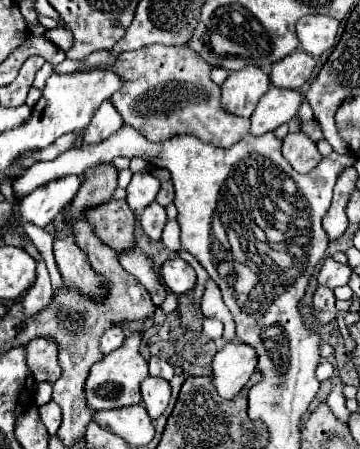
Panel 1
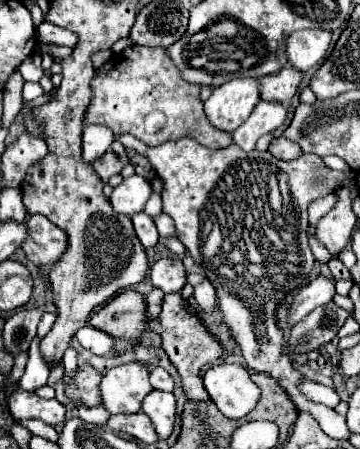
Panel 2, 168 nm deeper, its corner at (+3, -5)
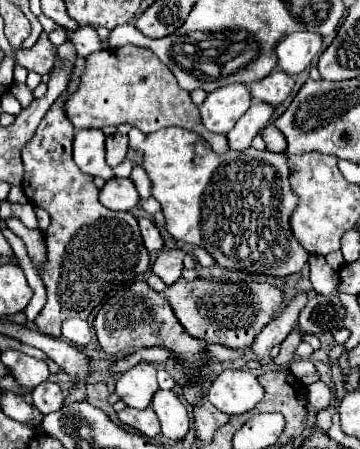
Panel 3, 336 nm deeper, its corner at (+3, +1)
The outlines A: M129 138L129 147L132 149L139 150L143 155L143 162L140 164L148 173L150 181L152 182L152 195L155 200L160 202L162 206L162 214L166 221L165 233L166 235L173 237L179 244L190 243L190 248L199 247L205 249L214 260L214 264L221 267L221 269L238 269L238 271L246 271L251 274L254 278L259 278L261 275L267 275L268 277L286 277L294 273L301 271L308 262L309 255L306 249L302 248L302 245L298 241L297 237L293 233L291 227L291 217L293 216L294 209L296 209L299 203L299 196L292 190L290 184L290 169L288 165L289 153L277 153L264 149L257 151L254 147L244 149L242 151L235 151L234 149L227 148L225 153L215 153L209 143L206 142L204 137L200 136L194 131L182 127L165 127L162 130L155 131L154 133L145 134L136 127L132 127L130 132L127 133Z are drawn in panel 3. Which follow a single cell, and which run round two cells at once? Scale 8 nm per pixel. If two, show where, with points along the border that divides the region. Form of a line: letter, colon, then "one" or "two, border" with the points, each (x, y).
A: one

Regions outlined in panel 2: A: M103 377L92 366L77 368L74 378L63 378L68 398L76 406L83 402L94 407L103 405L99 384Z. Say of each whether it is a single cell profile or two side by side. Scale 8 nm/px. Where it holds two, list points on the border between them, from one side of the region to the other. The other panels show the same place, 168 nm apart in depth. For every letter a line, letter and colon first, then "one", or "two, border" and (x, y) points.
A: one

